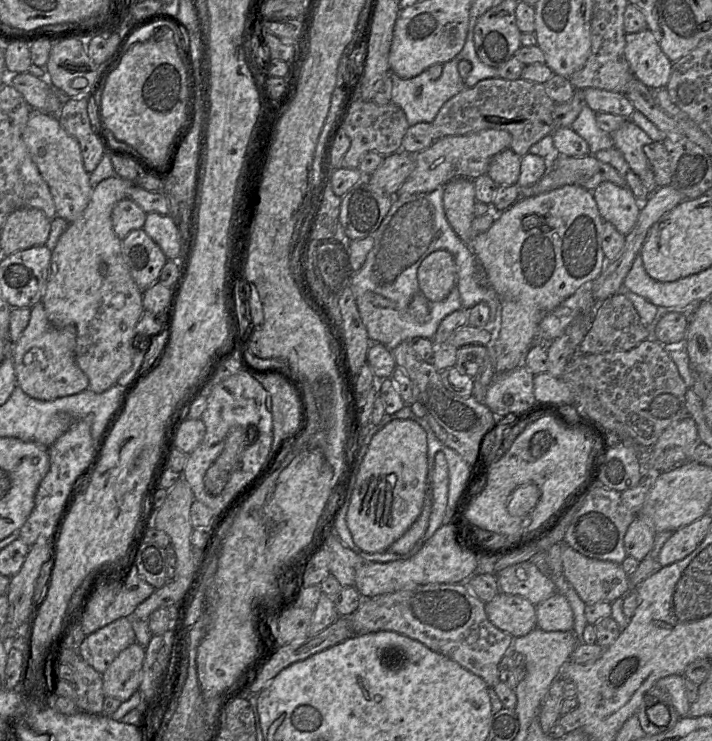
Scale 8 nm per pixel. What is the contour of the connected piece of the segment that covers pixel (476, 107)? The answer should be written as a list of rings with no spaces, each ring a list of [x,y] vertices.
[[[522,78],[481,80],[472,88],[452,97],[441,107],[431,123],[433,140],[445,136],[467,135],[484,129],[505,130],[512,137],[510,149],[523,157],[532,145],[556,130],[553,120],[555,105],[541,83]]]

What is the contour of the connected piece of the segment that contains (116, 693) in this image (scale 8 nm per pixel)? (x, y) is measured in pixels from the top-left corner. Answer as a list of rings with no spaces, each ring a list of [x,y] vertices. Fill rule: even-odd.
[[[137,642],[121,651],[102,674],[105,697],[124,702],[138,691],[144,658],[145,648]]]

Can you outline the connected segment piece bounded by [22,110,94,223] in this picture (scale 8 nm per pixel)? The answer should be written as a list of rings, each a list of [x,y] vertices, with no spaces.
[[[31,110],[22,136],[33,162],[50,189],[57,216],[68,223],[74,222],[87,207],[94,187],[84,168],[78,141],[61,126],[57,115],[35,110]]]

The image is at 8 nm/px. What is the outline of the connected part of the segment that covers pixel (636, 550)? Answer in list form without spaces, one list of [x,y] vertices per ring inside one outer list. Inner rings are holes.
[[[636,515],[624,536],[626,554],[637,561],[643,560],[653,548],[656,533],[651,525]]]

